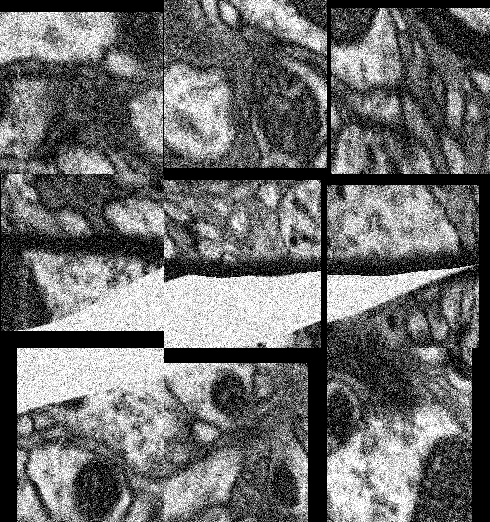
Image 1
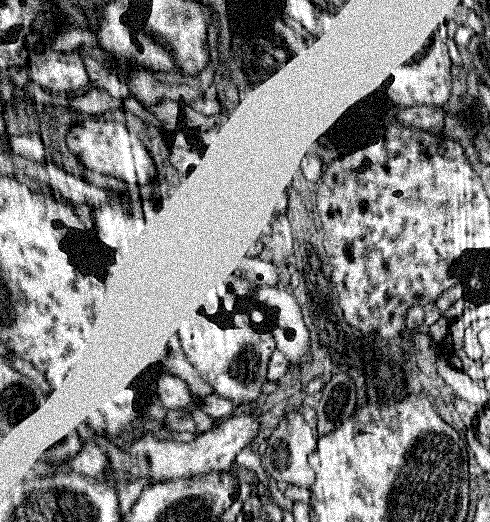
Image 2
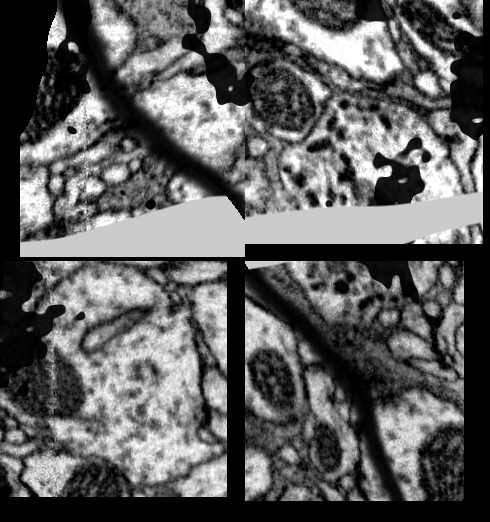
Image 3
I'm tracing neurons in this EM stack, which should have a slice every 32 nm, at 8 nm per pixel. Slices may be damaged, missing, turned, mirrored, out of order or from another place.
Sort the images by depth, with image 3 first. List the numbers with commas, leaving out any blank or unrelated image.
3, 1, 2

